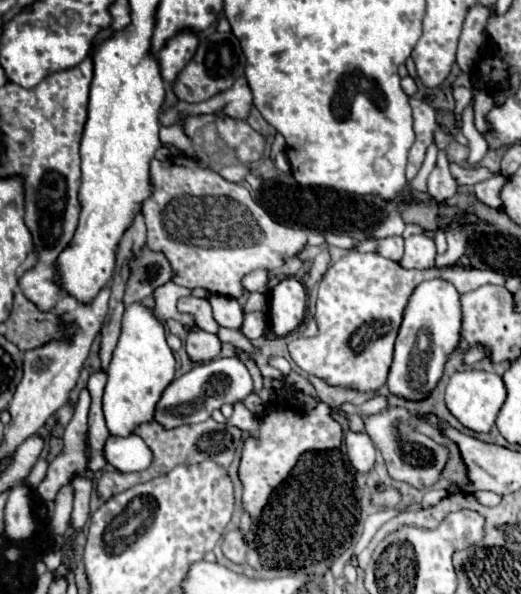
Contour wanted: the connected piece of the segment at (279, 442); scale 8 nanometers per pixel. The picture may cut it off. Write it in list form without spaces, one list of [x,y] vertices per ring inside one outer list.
[[[324,402],[306,414],[300,414],[296,410],[282,410],[274,414],[274,408],[268,408],[266,418],[258,422],[260,422],[260,438],[254,440],[250,436],[244,442],[242,462],[240,462],[240,480],[244,486],[242,504],[252,518],[260,516],[272,490],[286,478],[286,472],[290,472],[296,466],[298,458],[304,452],[324,450],[324,448],[334,450],[342,444],[342,428],[336,420],[332,420],[330,408]]]

